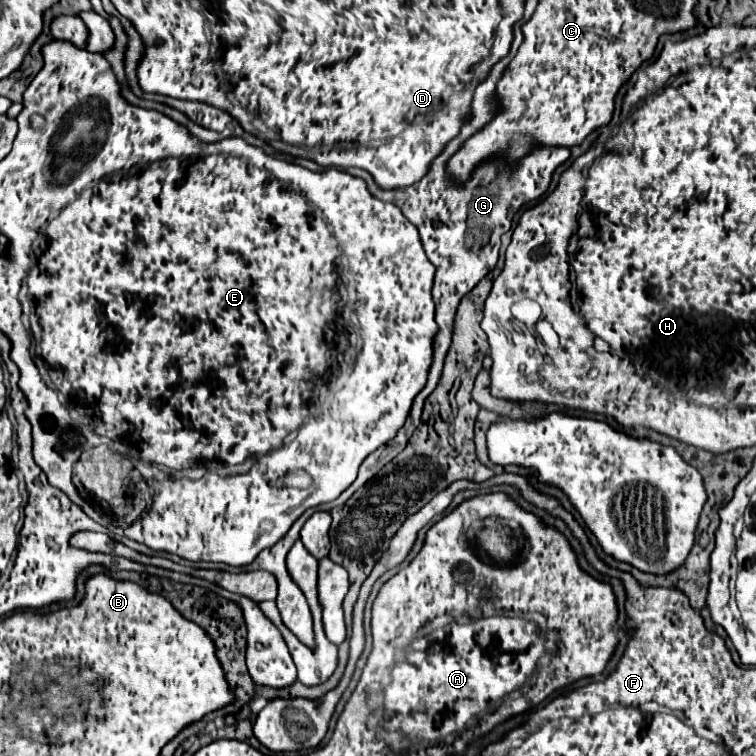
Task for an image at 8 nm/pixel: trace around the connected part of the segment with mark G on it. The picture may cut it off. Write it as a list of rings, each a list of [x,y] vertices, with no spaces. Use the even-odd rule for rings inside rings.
[[[502,58],[492,68],[488,78],[476,88],[474,100],[472,100],[472,114],[474,114],[472,122],[466,124],[462,128],[462,132],[454,140],[448,142],[448,146],[442,150],[442,154],[432,162],[430,172],[414,186],[406,186],[406,188],[398,188],[398,190],[380,190],[374,184],[372,176],[368,176],[368,172],[358,170],[358,168],[348,168],[348,172],[352,176],[362,178],[368,184],[368,190],[372,196],[376,196],[378,200],[388,200],[388,202],[398,204],[402,214],[418,228],[424,252],[426,252],[428,260],[436,266],[432,298],[436,304],[436,324],[440,326],[440,330],[436,332],[436,338],[432,342],[434,344],[432,370],[428,372],[426,388],[424,388],[424,392],[420,392],[414,398],[412,414],[408,414],[408,422],[404,422],[404,426],[398,430],[398,436],[392,442],[388,442],[388,446],[382,446],[380,450],[376,450],[364,458],[364,462],[360,464],[360,470],[358,470],[358,478],[334,500],[334,506],[344,504],[360,486],[364,486],[368,480],[372,480],[396,454],[400,454],[404,450],[408,438],[420,424],[420,412],[422,412],[424,398],[438,384],[438,378],[442,372],[442,362],[444,362],[444,356],[450,346],[452,320],[454,320],[460,298],[466,292],[470,292],[496,266],[500,236],[510,230],[514,214],[526,202],[540,198],[548,190],[552,172],[556,170],[556,166],[560,166],[570,156],[570,150],[564,146],[536,146],[536,150],[532,150],[532,154],[528,154],[528,158],[524,158],[524,162],[520,162],[520,166],[516,166],[516,174],[508,174],[508,170],[504,170],[504,166],[500,166],[500,162],[488,162],[488,166],[480,166],[480,170],[476,170],[476,174],[472,174],[472,182],[468,182],[468,186],[448,186],[448,182],[444,182],[444,162],[448,162],[448,158],[452,158],[452,154],[456,154],[456,150],[460,150],[460,142],[464,142],[464,138],[470,138],[472,134],[476,134],[476,130],[480,130],[480,126],[484,126],[484,122],[488,122],[488,118],[492,118],[492,106],[488,106],[488,98],[492,98],[492,90],[496,90],[496,82],[500,80],[500,74],[504,74],[504,66],[508,66],[510,60],[512,58]]]

